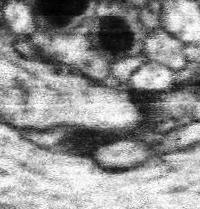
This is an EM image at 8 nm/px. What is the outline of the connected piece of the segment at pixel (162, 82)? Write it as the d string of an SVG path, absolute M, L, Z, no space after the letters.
M149 58L125 84L136 86L141 91L166 91L176 87L176 77L176 69Z

